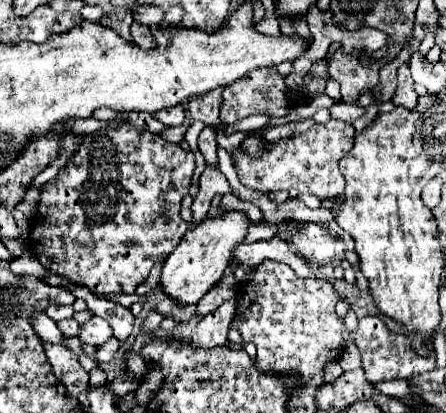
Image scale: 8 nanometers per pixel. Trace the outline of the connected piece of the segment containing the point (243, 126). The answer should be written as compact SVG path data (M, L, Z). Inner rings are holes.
M253 114L249 118L243 118L241 122L229 124L229 132L235 132L235 130L259 130L259 128L265 128L267 124L269 124L267 114Z

